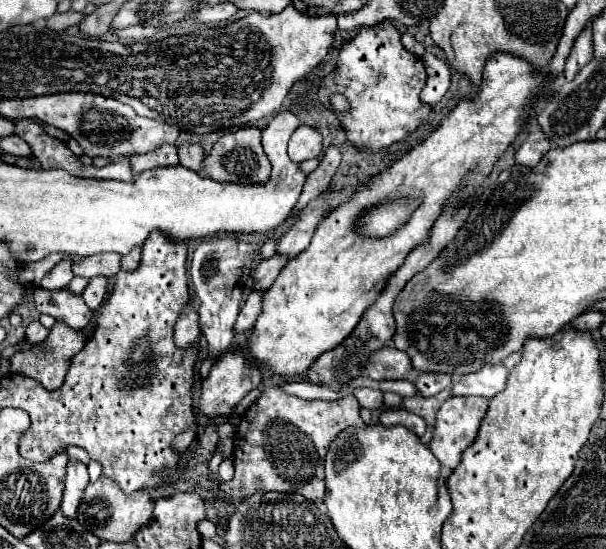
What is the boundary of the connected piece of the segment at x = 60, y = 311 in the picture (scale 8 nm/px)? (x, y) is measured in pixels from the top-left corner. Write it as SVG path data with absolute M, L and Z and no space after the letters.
M67 287L65 289L35 289L35 305L39 313L47 313L55 319L67 321L73 329L85 329L91 319L93 311L85 305L81 295L73 295Z

